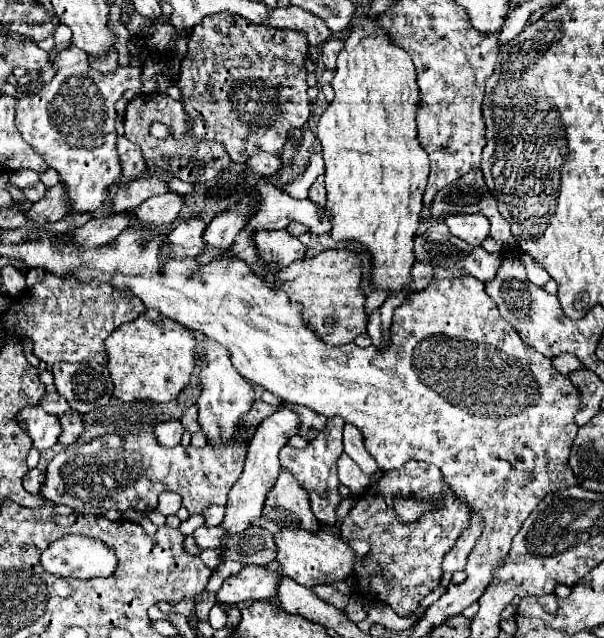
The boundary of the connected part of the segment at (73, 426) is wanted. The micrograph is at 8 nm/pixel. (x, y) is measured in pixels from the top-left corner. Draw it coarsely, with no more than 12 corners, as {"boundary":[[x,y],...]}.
{"boundary":[[80,414],[58,416],[62,446],[74,444],[84,432]]}

